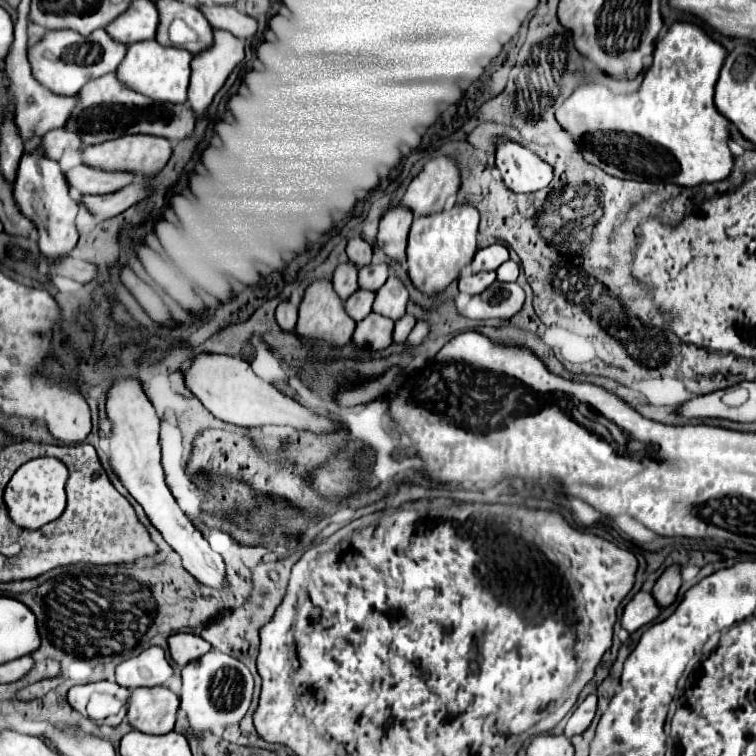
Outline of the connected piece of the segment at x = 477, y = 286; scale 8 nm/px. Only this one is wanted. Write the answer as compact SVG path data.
M494 271L462 275L462 277L458 279L458 289L460 289L462 293L468 293L468 295L482 293L482 289L486 289L494 279L496 279L496 273L494 273Z

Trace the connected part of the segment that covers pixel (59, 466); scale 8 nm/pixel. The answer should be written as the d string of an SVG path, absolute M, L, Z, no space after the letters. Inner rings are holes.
M38 457L38 459L24 463L14 473L14 477L10 479L4 491L4 503L8 507L10 521L22 529L34 531L58 519L66 507L66 491L64 491L66 477L68 477L66 465L54 457Z

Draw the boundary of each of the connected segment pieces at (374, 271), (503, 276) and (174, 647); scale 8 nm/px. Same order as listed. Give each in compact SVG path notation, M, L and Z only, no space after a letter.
M366 265L360 269L360 277L358 283L362 289L380 289L388 279L388 265Z
M510 259L510 261L502 263L496 269L496 273L498 273L498 281L516 281L516 277L518 277L518 265Z
M176 633L168 639L168 645L170 645L172 659L182 667L194 659L200 659L212 649L208 641L204 641L200 635L194 633Z

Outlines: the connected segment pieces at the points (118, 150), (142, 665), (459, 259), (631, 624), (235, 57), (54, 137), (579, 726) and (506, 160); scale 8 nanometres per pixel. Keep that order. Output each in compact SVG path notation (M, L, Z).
M122 135L118 139L98 143L84 149L84 163L94 165L98 169L130 169L138 177L158 173L172 155L172 143L164 137L150 137L150 135Z
M150 647L116 667L116 683L128 689L164 685L174 675L162 647Z
M454 205L450 211L432 213L426 217L416 217L408 237L408 275L412 283L424 293L438 293L450 285L460 269L468 265L476 253L476 233L478 233L480 213L472 205Z
M640 591L624 607L622 617L620 617L620 625L628 633L634 633L636 629L652 623L658 617L658 613L660 613L660 607L656 605L654 597L650 593L646 593L646 591Z
M214 29L214 45L208 49L208 53L194 55L192 61L192 77L190 77L190 89L188 89L188 103L192 105L194 113L202 119L212 105L214 95L224 87L230 73L236 69L236 65L244 59L244 41L236 39L230 33Z
M66 127L48 131L46 135L46 153L50 153L50 157L54 157L56 161L62 157L64 149L78 149L82 145L82 137L78 131L66 131Z
M590 693L578 707L576 711L572 713L572 717L568 719L566 723L566 729L564 729L564 735L566 737L572 737L572 735L578 735L582 731L586 731L586 727L592 723L594 719L594 713L596 713L596 695Z
M496 137L496 167L514 193L532 193L552 181L552 167L534 151L514 143L508 137Z

